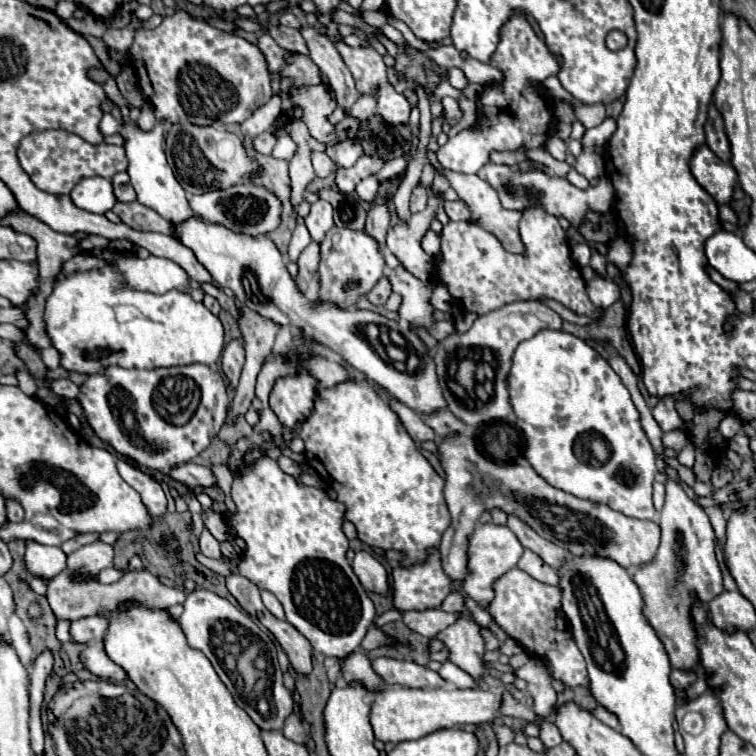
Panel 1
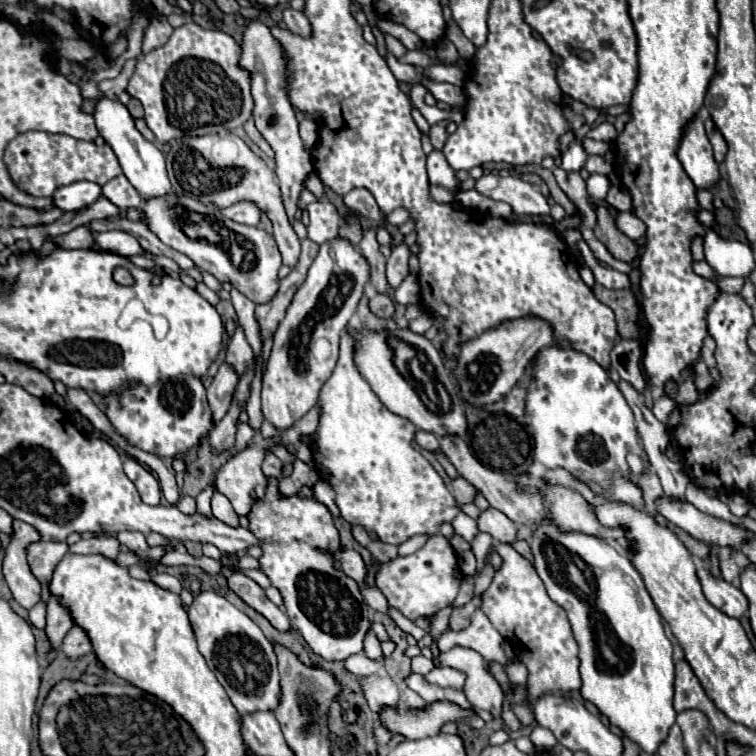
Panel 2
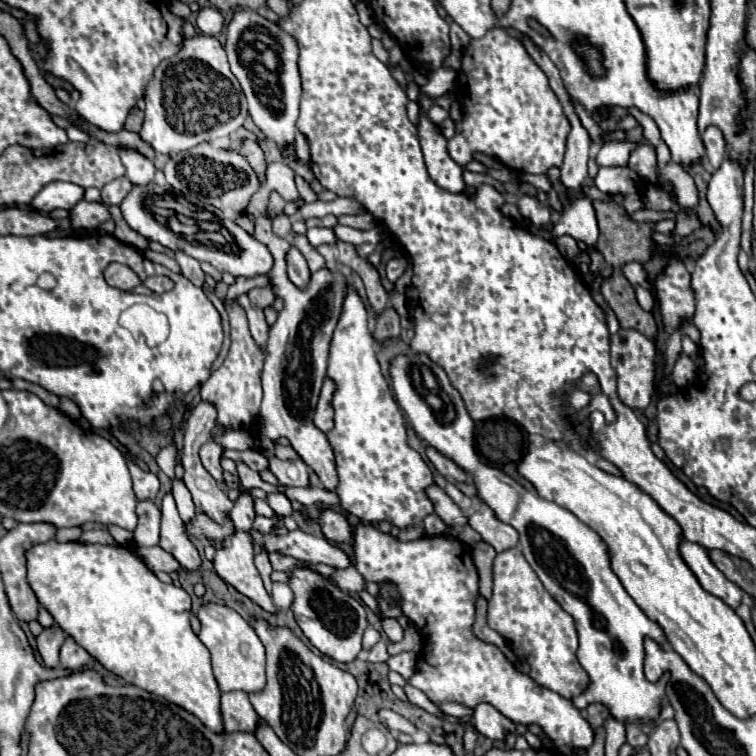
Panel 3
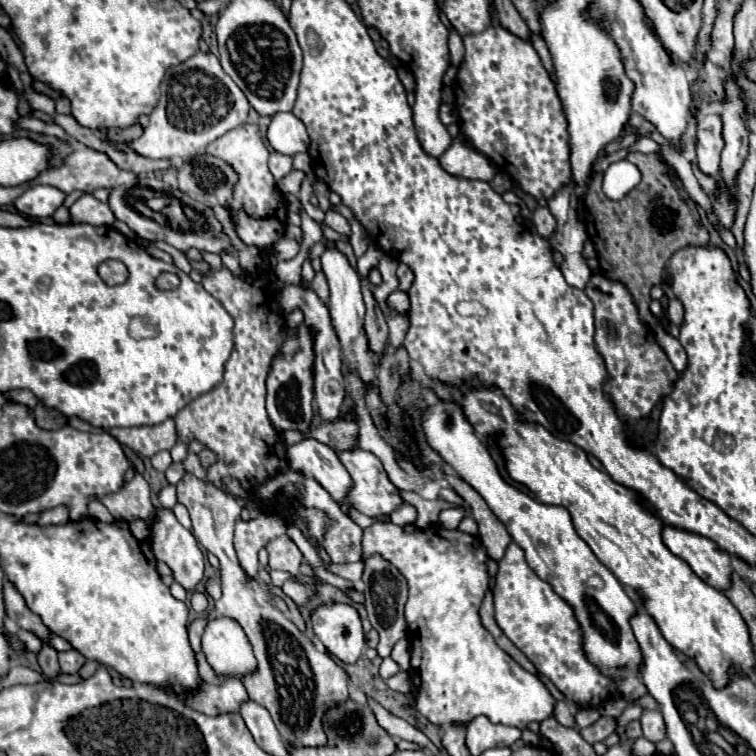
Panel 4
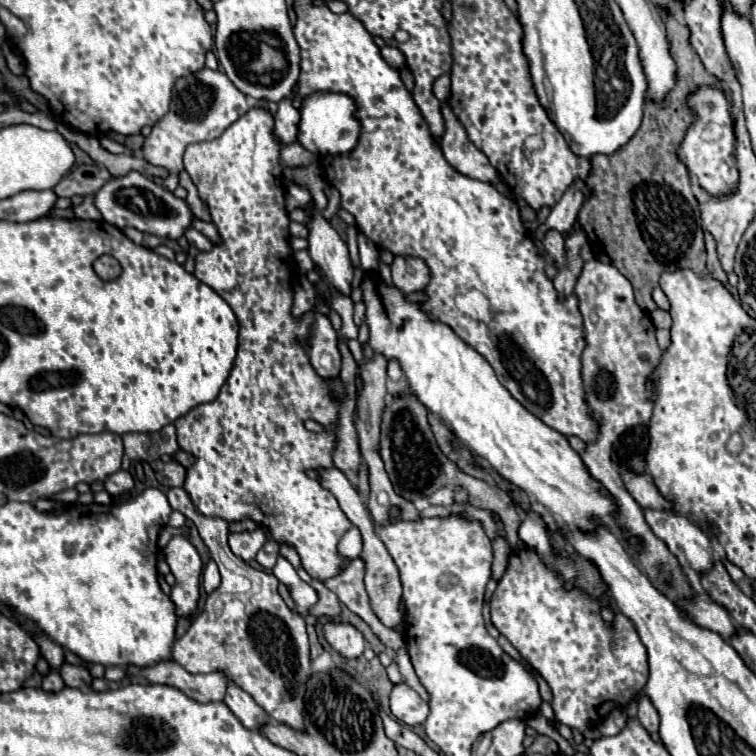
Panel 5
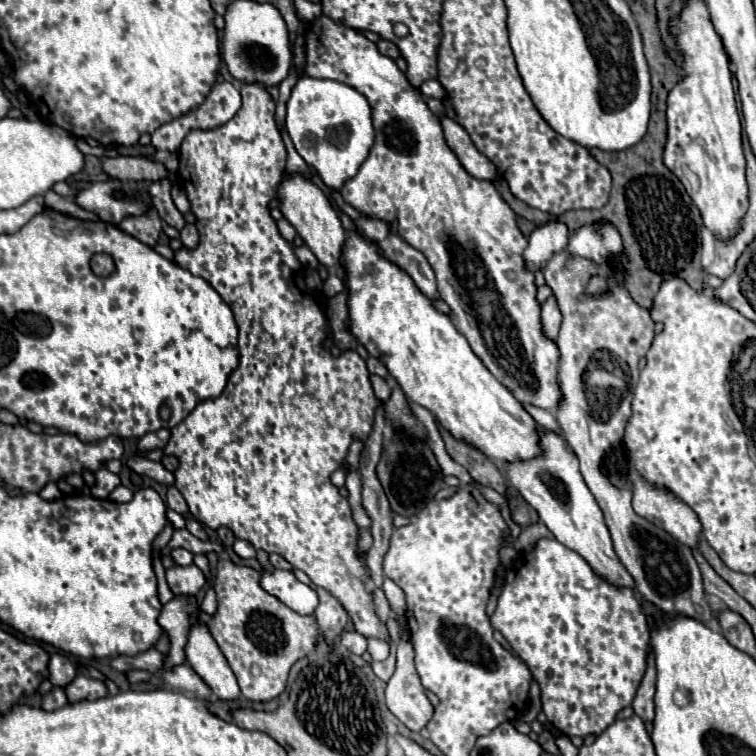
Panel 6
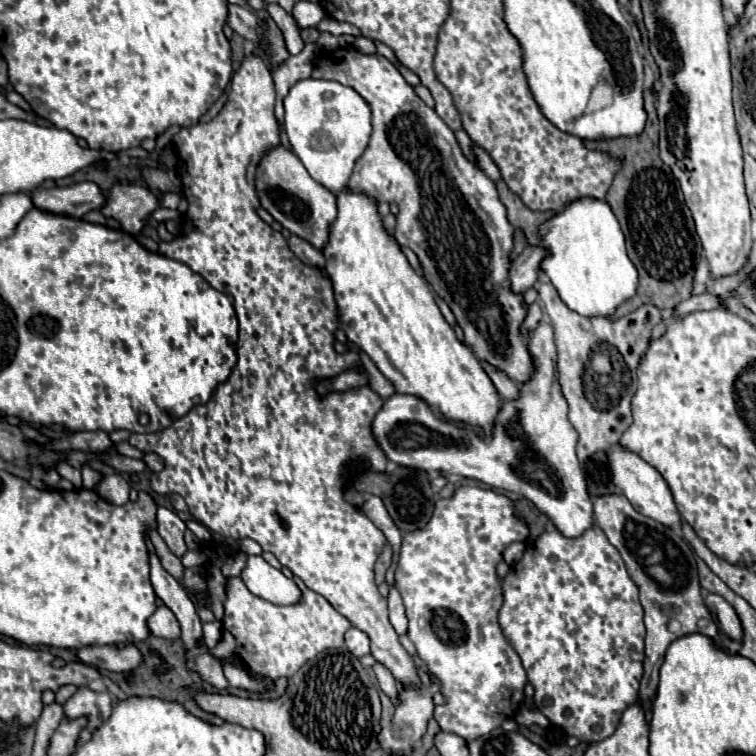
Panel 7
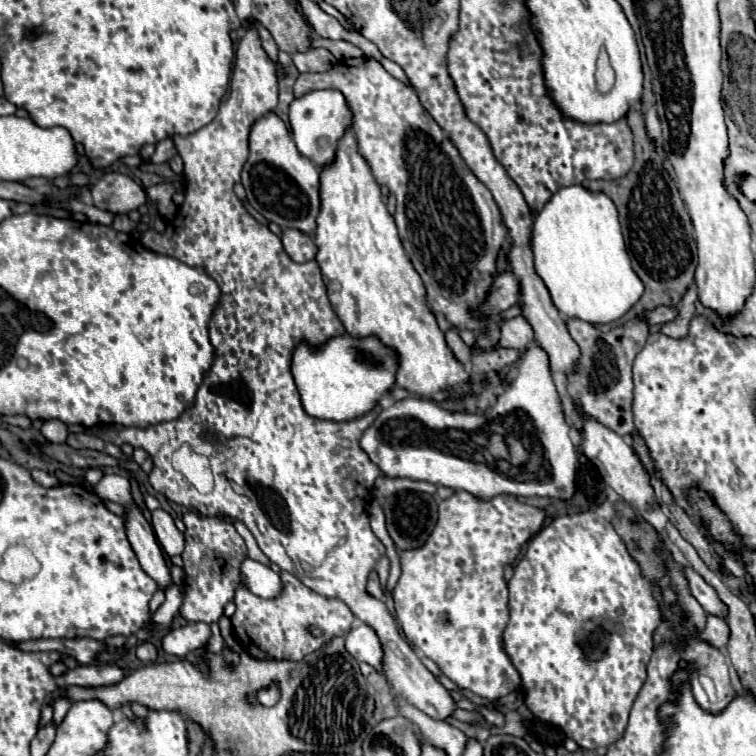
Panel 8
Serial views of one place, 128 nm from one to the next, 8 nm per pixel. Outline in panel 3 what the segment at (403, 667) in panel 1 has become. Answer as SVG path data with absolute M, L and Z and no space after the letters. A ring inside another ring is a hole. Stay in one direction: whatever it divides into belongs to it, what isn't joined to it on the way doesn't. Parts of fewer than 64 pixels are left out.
M368 627L363 634L362 647L364 650L370 650L378 640L381 639L380 633L372 627Z

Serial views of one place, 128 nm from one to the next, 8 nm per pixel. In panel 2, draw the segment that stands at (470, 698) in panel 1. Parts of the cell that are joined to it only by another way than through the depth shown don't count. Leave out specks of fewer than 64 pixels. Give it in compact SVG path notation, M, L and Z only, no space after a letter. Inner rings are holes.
M434 702L428 704L426 712L414 712L414 710L398 712L386 708L382 712L382 724L392 732L406 736L408 740L420 740L438 734L440 726L444 726L446 722L456 722L466 716L474 716L474 712L460 710L450 702Z

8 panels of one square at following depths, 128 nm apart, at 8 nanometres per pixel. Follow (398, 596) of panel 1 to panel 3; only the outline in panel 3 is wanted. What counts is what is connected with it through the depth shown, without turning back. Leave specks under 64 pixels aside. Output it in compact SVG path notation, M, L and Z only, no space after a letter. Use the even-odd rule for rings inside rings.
M372 524L356 526L356 538L354 538L354 554L356 554L356 570L370 582L390 580L400 588L402 594L402 612L404 616L416 624L416 628L424 634L424 656L420 660L418 670L410 678L410 684L420 688L434 704L442 702L456 702L466 708L476 708L482 702L492 704L502 716L506 716L514 724L538 724L542 730L560 746L576 746L576 748L590 748L594 740L594 732L590 724L584 720L584 716L572 706L570 700L562 698L560 694L540 686L530 676L518 672L514 664L508 662L508 658L500 652L498 646L488 644L480 640L472 626L474 626L474 614L476 614L476 598L478 592L478 570L474 566L470 548L466 552L464 544L458 540L448 540L446 536L424 536L412 542L400 542L398 538L380 532Z

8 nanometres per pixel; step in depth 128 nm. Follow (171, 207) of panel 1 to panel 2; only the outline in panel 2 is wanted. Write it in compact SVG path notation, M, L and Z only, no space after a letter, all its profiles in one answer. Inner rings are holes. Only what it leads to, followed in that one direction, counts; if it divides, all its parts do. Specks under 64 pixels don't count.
M100 94L96 108L94 108L94 122L96 122L100 136L114 150L114 154L122 166L124 176L140 192L142 198L154 198L154 196L162 196L162 194L170 192L170 180L166 174L166 164L164 164L162 152L160 150L146 150L148 142L140 136L140 132L136 132L134 120L120 100L112 100L106 94Z

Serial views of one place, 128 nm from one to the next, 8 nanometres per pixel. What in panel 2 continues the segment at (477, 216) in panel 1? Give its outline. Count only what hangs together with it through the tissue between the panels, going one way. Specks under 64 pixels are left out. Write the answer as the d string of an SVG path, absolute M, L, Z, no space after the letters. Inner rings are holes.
M486 174L480 180L476 180L474 186L480 194L492 198L492 200L504 200L512 206L514 214L528 214L528 216L546 216L550 212L550 206L542 192L538 192L534 186L522 182L516 176L494 176Z

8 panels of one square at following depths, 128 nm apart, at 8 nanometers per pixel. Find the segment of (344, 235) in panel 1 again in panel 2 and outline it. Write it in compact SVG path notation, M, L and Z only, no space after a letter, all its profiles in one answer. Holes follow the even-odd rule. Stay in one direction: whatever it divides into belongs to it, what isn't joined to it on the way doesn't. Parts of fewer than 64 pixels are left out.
M344 238L324 244L324 288L298 288L284 320L274 332L274 346L262 380L262 412L278 430L292 428L316 406L322 384L338 360L338 340L368 284L368 262Z

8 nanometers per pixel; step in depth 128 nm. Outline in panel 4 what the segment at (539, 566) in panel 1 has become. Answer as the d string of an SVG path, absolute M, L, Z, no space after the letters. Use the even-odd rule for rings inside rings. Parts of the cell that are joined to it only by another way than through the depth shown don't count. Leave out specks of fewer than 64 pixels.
M446 476L448 484L452 486L452 490L462 496L462 500L472 508L472 516L478 522L478 536L482 540L482 544L488 550L488 556L492 560L500 560L510 544L510 534L506 530L506 526L498 520L498 516L488 508L488 504L482 500L482 496L462 478L456 476Z

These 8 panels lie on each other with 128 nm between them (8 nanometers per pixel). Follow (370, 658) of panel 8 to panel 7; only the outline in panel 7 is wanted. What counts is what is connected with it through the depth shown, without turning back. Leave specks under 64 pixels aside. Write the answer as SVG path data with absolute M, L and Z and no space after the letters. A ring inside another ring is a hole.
M352 626L352 628L346 632L344 640L346 640L346 648L348 648L356 658L362 658L362 656L370 654L370 638L368 638L362 630L358 630L358 628Z

